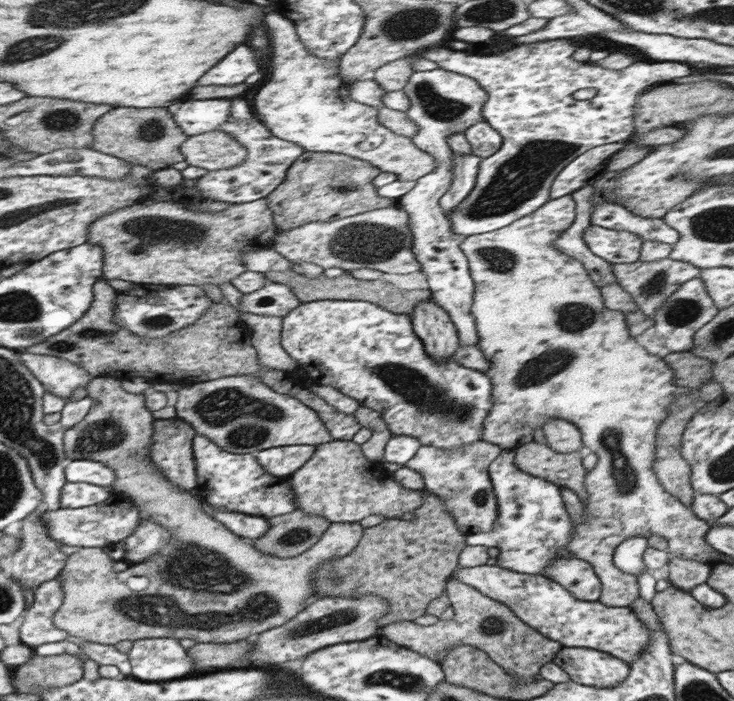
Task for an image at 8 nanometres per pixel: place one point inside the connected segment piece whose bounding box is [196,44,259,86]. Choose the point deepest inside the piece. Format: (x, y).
(233, 69)

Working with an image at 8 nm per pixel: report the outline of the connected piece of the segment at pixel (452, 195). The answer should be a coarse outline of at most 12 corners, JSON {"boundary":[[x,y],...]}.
{"boundary":[[452,155],[452,185],[439,200],[446,216],[472,194],[482,159]]}

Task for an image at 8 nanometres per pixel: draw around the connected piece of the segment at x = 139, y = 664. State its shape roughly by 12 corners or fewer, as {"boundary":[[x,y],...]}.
{"boundary":[[176,638],[133,641],[130,676],[174,680],[192,672]]}

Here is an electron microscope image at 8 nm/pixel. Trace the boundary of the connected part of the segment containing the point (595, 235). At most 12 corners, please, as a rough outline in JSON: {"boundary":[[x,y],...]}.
{"boundary":[[590,224],[582,238],[611,264],[640,260],[642,238]]}

